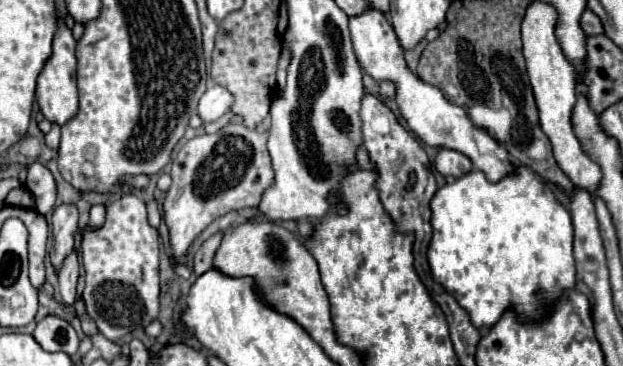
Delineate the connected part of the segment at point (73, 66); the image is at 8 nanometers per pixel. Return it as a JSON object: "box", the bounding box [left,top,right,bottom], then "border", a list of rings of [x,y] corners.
{"box":[37,24,79,126],"border":[[[59,24],[55,40],[53,40],[53,54],[37,78],[37,102],[43,116],[51,124],[59,124],[59,126],[67,124],[71,118],[75,118],[79,110],[79,98],[77,98],[77,86],[75,86],[75,70],[77,70],[75,46],[77,42],[73,40],[71,30],[65,24]]]}

